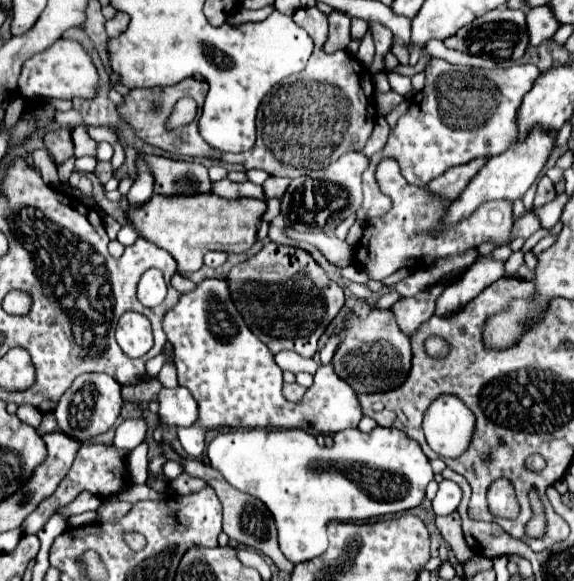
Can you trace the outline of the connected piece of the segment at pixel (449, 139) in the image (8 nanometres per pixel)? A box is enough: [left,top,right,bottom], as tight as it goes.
[357,57,539,221]

